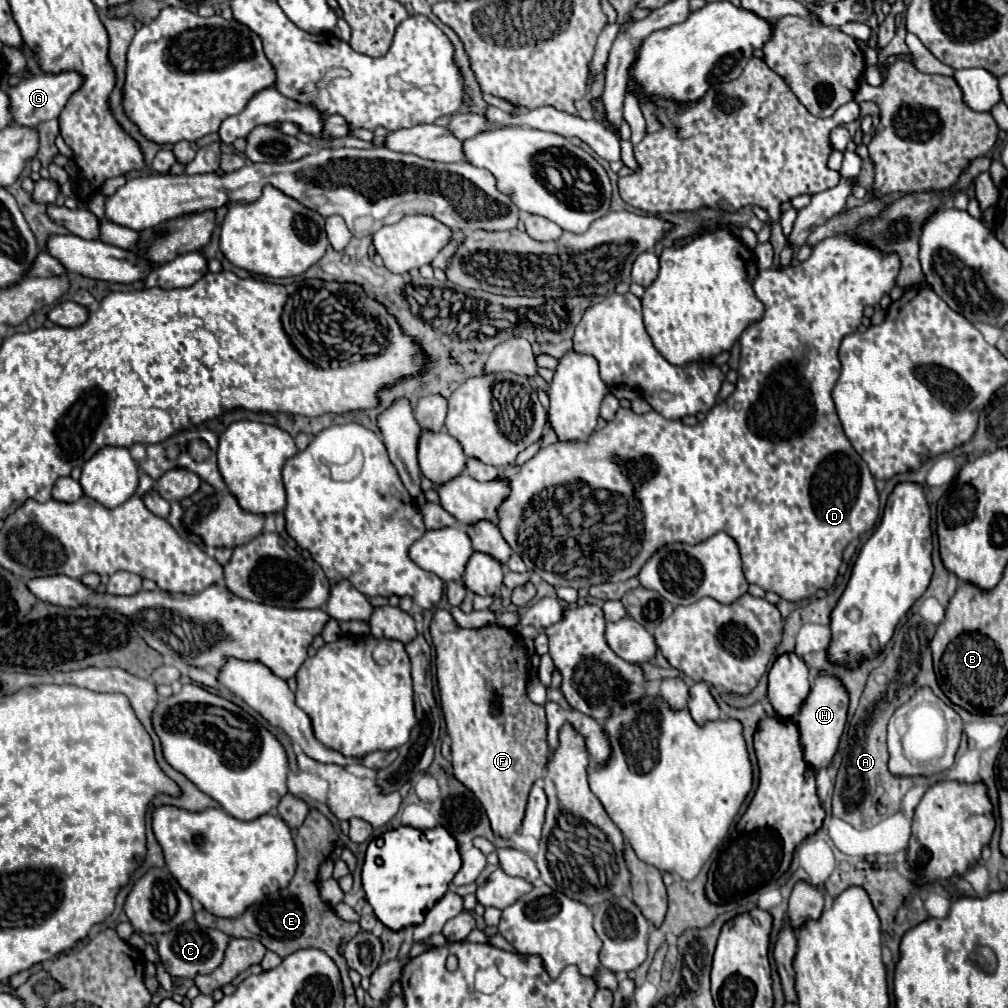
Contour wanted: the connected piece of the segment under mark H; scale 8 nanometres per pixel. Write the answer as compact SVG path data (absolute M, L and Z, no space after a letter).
M816 676L814 686L810 690L810 696L804 702L804 708L798 712L796 726L800 732L800 744L804 750L804 760L818 772L820 768L828 768L838 744L840 736L846 726L846 710L848 710L848 692L836 678L826 678L826 676Z

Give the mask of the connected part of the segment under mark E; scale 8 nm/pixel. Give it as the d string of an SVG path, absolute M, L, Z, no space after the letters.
M310 810L304 824L300 826L296 838L296 852L298 852L298 868L294 878L290 880L288 888L270 894L268 898L264 898L262 902L250 906L244 916L240 918L218 918L208 914L206 910L198 910L194 914L194 920L206 928L216 928L222 930L224 934L228 934L230 938L254 938L260 940L268 950L276 952L280 958L290 956L296 950L304 950L304 948L320 948L322 952L326 952L336 966L340 968L342 974L342 984L344 984L344 992L354 992L352 982L348 978L348 966L346 960L338 954L336 946L348 938L348 934L356 934L358 932L358 924L354 922L346 922L342 918L336 916L336 912L324 904L318 896L318 884L316 884L316 876L318 876L318 866L330 856L330 852L334 850L336 844L336 834L332 830L332 824L318 812L318 810Z

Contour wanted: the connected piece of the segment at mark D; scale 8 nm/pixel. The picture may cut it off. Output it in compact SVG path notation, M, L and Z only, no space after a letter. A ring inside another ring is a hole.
M832 236L822 242L818 242L812 250L812 256L798 266L790 268L770 268L762 270L754 282L754 292L758 300L766 306L764 318L750 328L744 330L740 336L742 354L740 354L740 368L738 368L738 382L736 392L728 396L724 402L716 404L702 422L696 426L688 426L680 420L666 420L658 412L650 410L646 414L634 414L630 408L618 408L616 418L610 420L602 430L596 430L588 442L556 442L546 448L540 448L534 458L530 458L524 466L520 466L516 472L508 466L500 474L500 478L506 478L510 482L510 496L504 500L504 504L498 510L500 518L500 532L504 540L510 544L510 548L524 560L528 570L538 574L544 582L552 586L570 586L570 588L590 588L594 584L604 582L624 582L628 578L638 576L640 568L648 562L648 558L660 550L664 544L682 542L682 544L700 544L708 540L710 536L718 532L726 532L734 538L734 542L740 548L742 564L744 564L744 576L748 584L758 584L766 592L776 592L780 598L790 602L800 602L812 598L820 588L828 590L838 576L838 568L842 564L842 552L844 548L858 538L862 532L874 526L878 518L878 492L874 486L874 478L864 464L864 460L856 454L848 438L844 436L844 430L840 426L840 420L834 410L834 402L830 398L830 392L840 376L840 360L838 360L838 348L846 334L856 332L856 328L862 322L864 308L870 304L878 304L884 294L888 294L894 288L894 280L900 270L900 260L896 254L882 256L876 248L864 246L852 236ZM818 472L818 490L814 500L812 482Z

